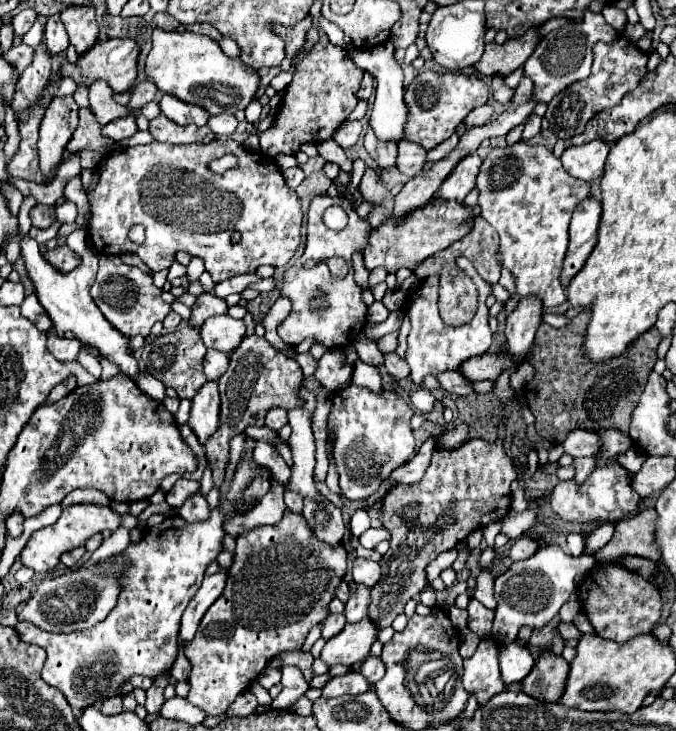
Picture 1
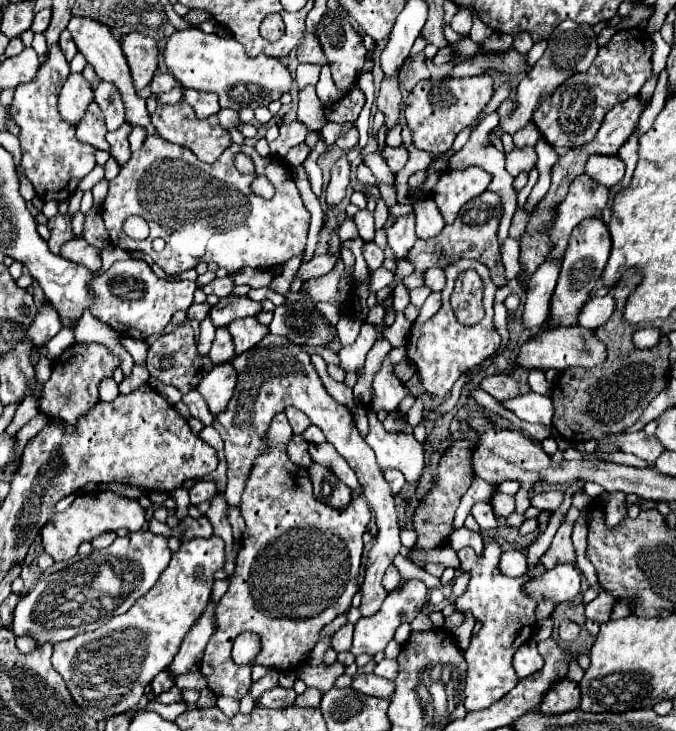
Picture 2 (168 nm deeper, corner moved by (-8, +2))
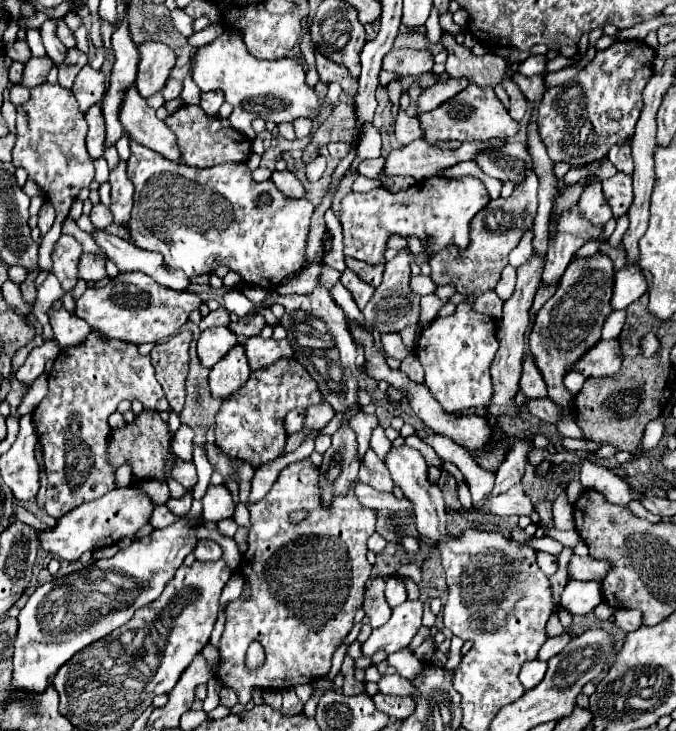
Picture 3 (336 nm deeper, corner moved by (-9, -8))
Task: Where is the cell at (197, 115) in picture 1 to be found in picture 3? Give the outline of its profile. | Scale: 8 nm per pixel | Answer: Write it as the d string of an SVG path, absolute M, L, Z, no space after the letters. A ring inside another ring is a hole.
M206 92L206 94L202 94L200 106L204 108L206 114L214 116L214 114L220 110L222 102L224 102L224 94L222 94L222 92Z

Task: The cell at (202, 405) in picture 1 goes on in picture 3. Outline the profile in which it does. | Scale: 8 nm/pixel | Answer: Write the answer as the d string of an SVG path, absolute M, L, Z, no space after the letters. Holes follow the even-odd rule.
M236 344L212 370L210 370L210 390L216 398L228 398L234 394L250 376L246 354L242 354L242 344Z

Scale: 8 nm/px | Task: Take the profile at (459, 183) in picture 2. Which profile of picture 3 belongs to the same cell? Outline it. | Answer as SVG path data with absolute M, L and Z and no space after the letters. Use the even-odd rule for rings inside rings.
M430 178L416 182L408 190L390 192L378 186L370 192L350 192L340 204L340 222L344 230L344 254L366 264L382 264L390 236L418 236L428 240L428 254L436 254L448 246L466 248L470 238L470 220L490 202L486 186L478 178Z

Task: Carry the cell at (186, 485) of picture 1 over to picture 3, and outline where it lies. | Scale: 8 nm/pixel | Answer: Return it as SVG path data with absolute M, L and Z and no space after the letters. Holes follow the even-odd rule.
M208 486L206 496L202 498L202 520L214 520L220 522L224 518L232 518L234 510L236 510L236 502L230 494L230 490L226 486Z

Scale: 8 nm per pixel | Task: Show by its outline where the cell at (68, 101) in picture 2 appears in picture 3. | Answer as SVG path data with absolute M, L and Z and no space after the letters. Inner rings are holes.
M84 66L74 82L72 94L78 100L82 112L86 112L92 104L100 102L106 92L106 74L102 70L94 70L92 66Z

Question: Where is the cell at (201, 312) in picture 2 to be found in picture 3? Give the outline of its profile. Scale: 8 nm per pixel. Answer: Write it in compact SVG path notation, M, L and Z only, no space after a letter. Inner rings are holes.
M218 308L216 312L210 312L202 322L198 324L200 330L206 330L210 326L228 326L230 324L230 312L226 308Z

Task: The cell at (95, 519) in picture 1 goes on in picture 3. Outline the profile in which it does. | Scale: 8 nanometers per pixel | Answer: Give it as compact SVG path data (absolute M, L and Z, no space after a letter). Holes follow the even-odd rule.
M136 486L126 488L114 488L102 498L90 500L64 518L58 520L58 524L52 530L40 532L40 548L48 550L50 554L62 558L62 560L78 560L86 550L98 550L104 546L118 544L122 538L134 538L134 534L148 524L152 516L154 504L148 498L148 494Z

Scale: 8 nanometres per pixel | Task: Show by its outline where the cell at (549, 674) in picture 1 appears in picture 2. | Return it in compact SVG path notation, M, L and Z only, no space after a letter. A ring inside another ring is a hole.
M565 678L559 680L549 692L545 692L539 710L543 714L561 714L579 708L579 684Z

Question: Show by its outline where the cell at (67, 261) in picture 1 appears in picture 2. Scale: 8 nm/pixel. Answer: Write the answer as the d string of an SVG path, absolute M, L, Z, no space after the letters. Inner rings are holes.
M75 238L75 240L69 240L61 246L59 254L71 262L77 262L93 272L97 272L101 268L101 252L97 248L93 248L91 244L87 244L83 238Z

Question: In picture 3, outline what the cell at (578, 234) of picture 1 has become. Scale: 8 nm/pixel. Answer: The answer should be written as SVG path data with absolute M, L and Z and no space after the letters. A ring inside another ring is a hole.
M594 254L592 258L572 260L560 278L556 294L536 314L536 322L530 332L530 352L534 354L534 364L548 386L548 398L562 408L570 408L576 398L576 394L564 388L562 380L572 366L602 340L602 326L612 314L612 288L614 270L608 256Z

